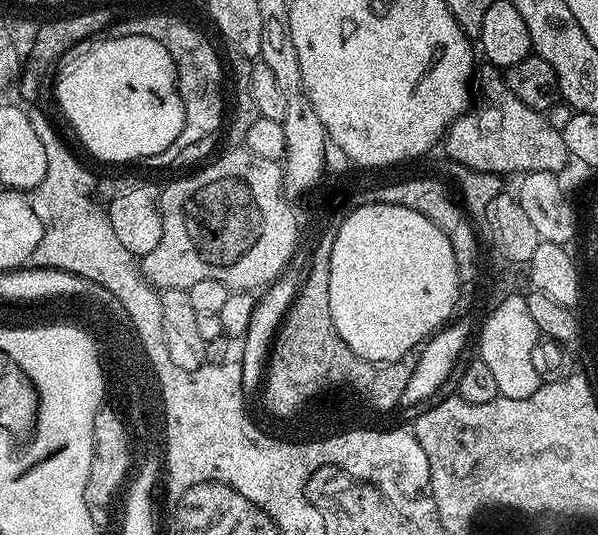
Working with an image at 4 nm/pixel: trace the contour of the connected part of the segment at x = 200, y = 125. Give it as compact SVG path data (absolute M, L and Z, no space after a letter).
M155 17L153 20L142 20L135 24L126 24L125 27L117 27L112 32L115 36L156 38L156 42L160 42L160 46L164 46L164 50L168 50L168 54L172 54L172 62L176 66L176 74L178 75L178 93L184 102L184 130L180 130L180 134L176 134L176 142L172 142L170 147L171 153L186 152L189 148L196 147L201 140L208 139L218 127L220 129L223 127L224 110L219 105L218 99L218 65L217 60L214 60L214 57L219 54L219 49L209 49L209 45L205 45L195 33L192 33L190 23L179 24L177 20Z

